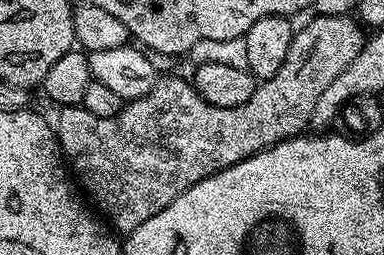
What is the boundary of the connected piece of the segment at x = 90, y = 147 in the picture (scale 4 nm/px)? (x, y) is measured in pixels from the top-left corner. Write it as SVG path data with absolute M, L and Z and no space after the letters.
M313 16L311 20L309 25L304 25L301 29L299 26L293 32L286 63L278 67L278 75L274 75L269 81L259 82L254 95L250 95L250 99L246 99L242 107L215 107L202 99L202 95L198 95L198 91L187 80L179 81L172 75L168 77L169 81L157 80L156 86L142 99L127 102L116 117L90 115L90 111L79 105L66 105L57 112L60 114L56 121L54 117L54 128L60 152L66 158L79 188L87 196L88 193L92 196L91 204L103 214L107 224L117 234L127 235L142 227L146 219L158 215L158 211L162 211L162 207L182 195L182 191L194 187L194 183L211 173L245 161L255 153L261 153L263 149L274 147L280 141L299 137L309 128L314 106L318 104L318 95L322 95L322 91L326 91L326 87L330 87L330 83L334 83L334 79L342 75L346 67L350 67L351 61L356 58L358 51L362 51L366 40L366 33L363 33L365 30L351 16Z

